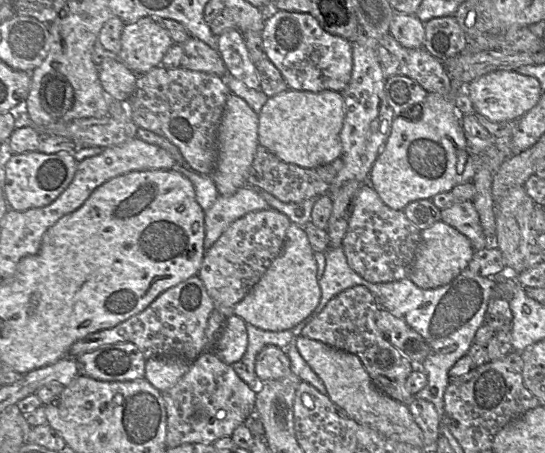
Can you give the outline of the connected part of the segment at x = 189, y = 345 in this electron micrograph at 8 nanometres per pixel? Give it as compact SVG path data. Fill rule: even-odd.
M198 275L171 287L161 293L146 309L113 328L92 333L75 342L69 349L69 357L94 351L104 345L133 343L146 360L154 357L180 357L193 362L206 346L206 328L214 310L212 298Z

